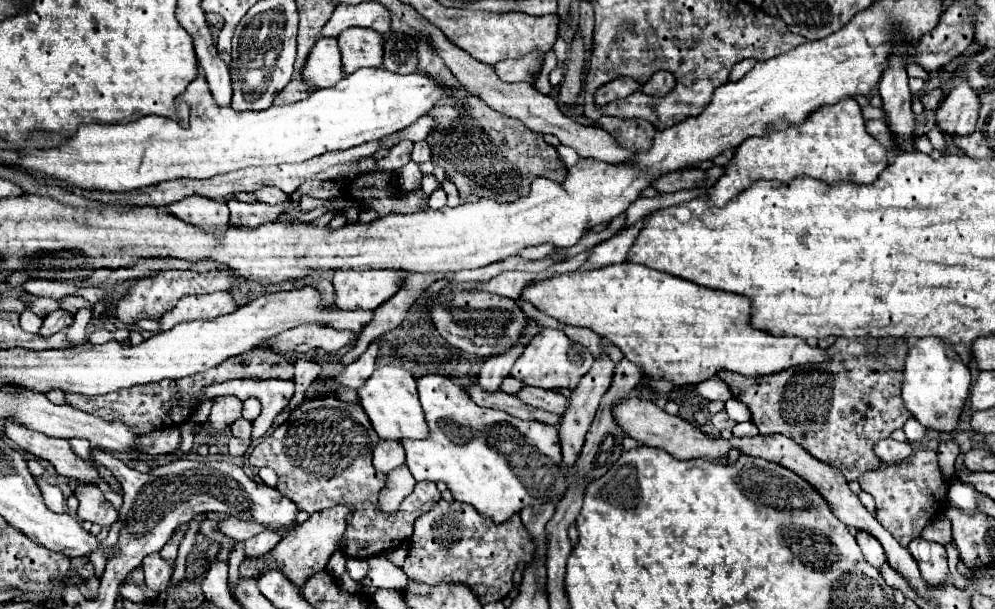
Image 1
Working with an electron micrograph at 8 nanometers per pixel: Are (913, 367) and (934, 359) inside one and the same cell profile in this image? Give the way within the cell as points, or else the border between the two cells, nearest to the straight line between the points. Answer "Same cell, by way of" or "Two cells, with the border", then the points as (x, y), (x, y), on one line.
Same cell, by way of (933, 359)

